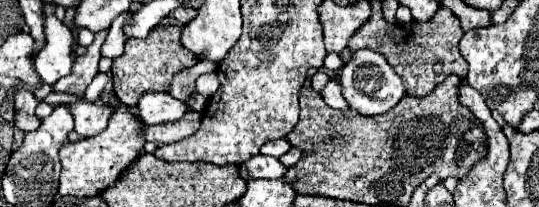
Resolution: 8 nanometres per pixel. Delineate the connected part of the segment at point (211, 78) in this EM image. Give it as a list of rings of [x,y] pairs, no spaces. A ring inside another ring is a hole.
[[[210,72],[200,76],[196,81],[196,93],[206,97],[212,96],[219,88],[220,81],[216,72]],[[206,84],[206,86],[204,86]]]

